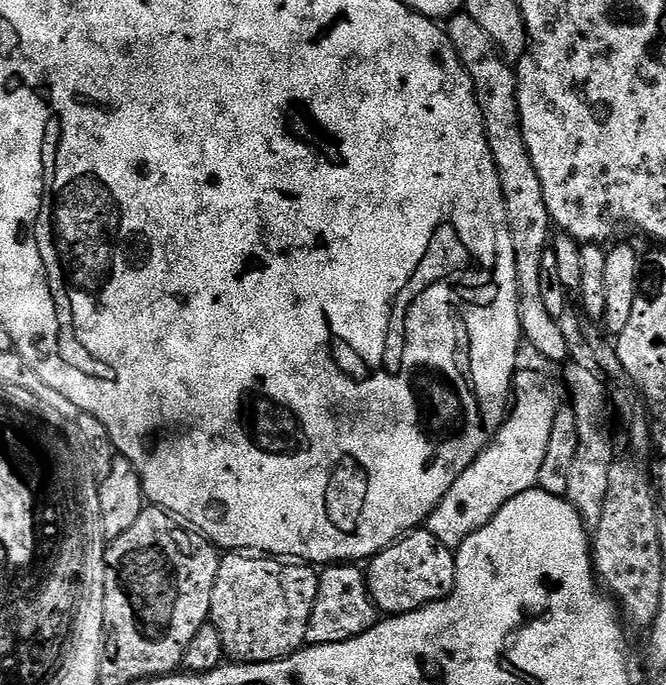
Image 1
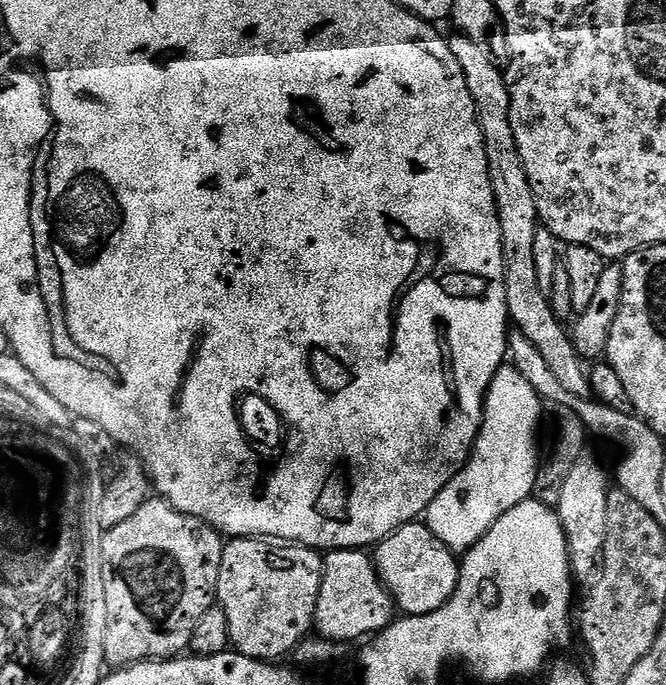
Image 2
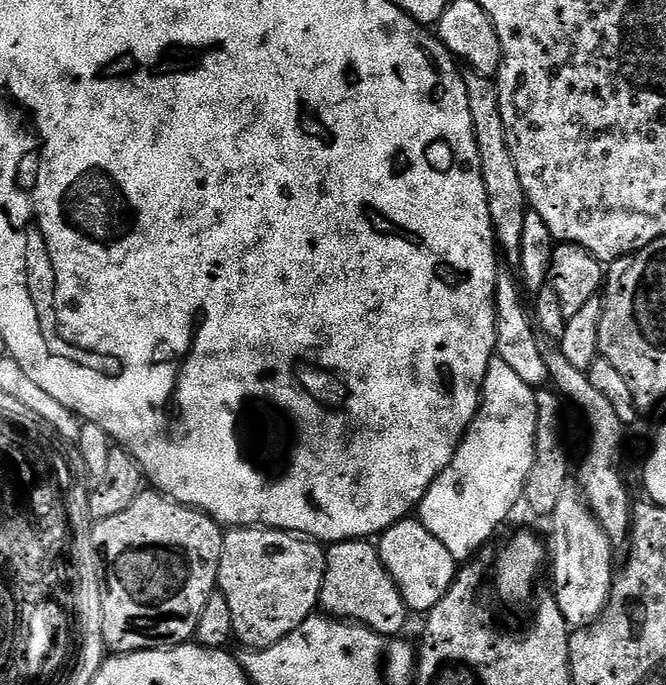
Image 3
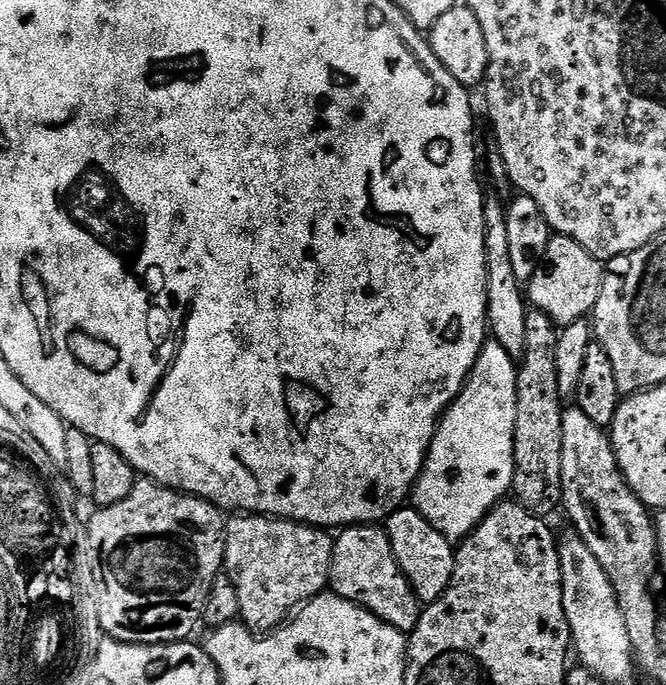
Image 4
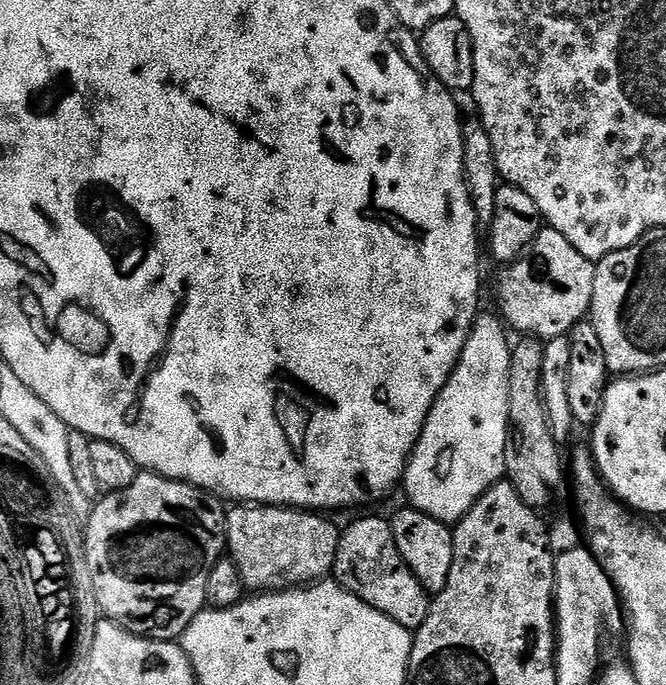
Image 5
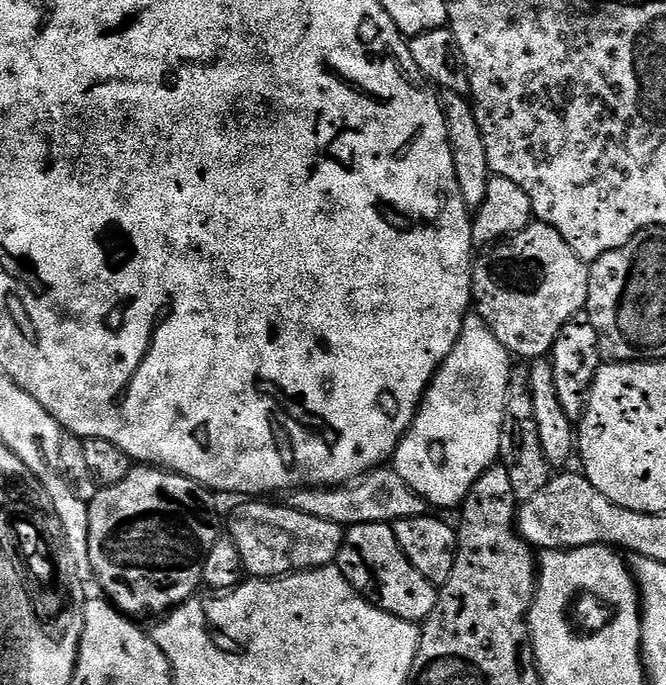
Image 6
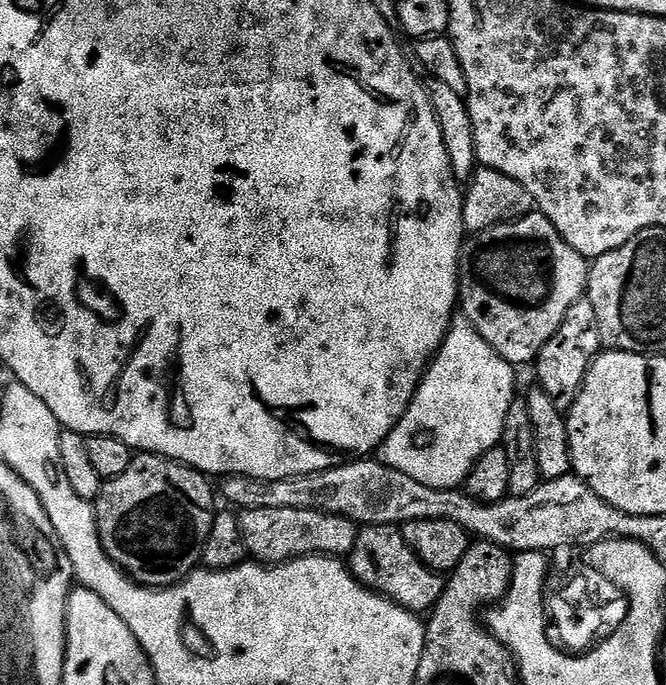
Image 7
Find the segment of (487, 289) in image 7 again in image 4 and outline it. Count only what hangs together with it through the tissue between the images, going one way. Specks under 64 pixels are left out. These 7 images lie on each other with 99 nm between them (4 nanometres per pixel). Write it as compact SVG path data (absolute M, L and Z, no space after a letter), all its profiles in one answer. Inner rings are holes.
M554 234L548 239L546 254L540 261L538 270L526 282L526 300L537 312L545 312L552 323L557 326L573 324L575 320L585 319L591 313L594 305L598 302L598 290L602 290L602 278L604 277L604 264L596 260L574 238Z

